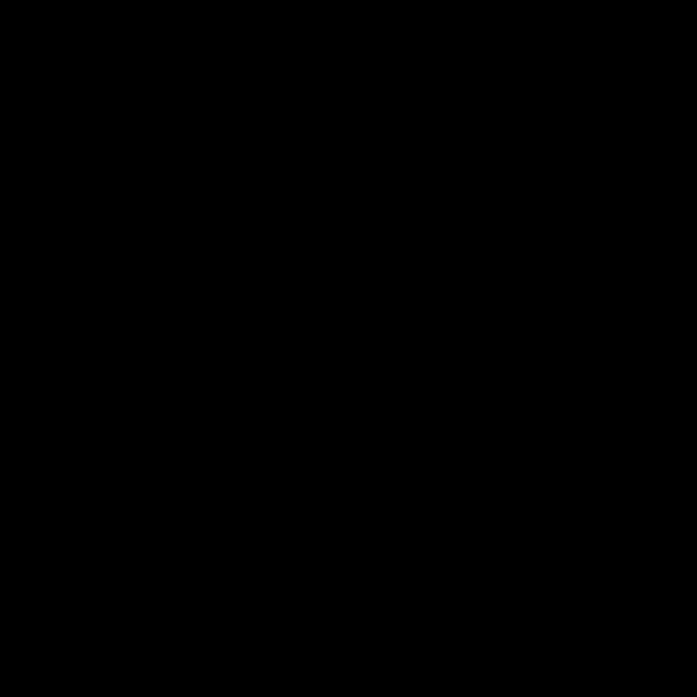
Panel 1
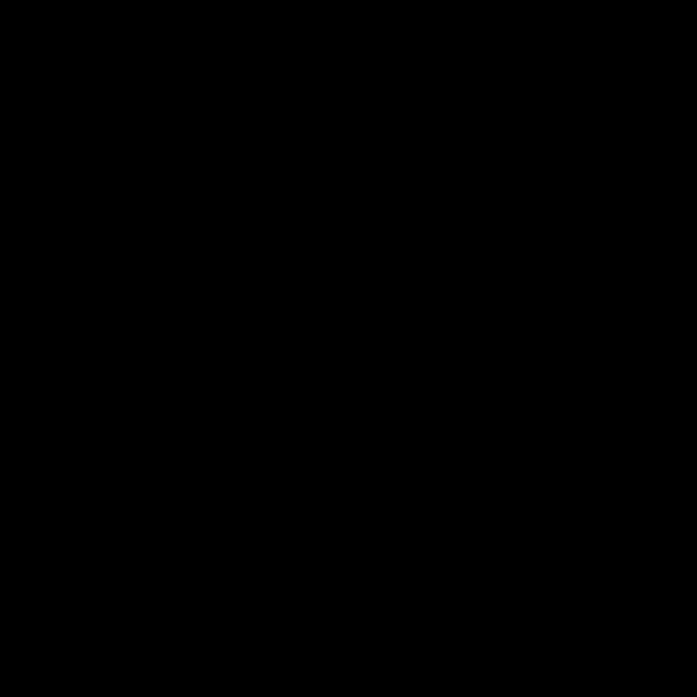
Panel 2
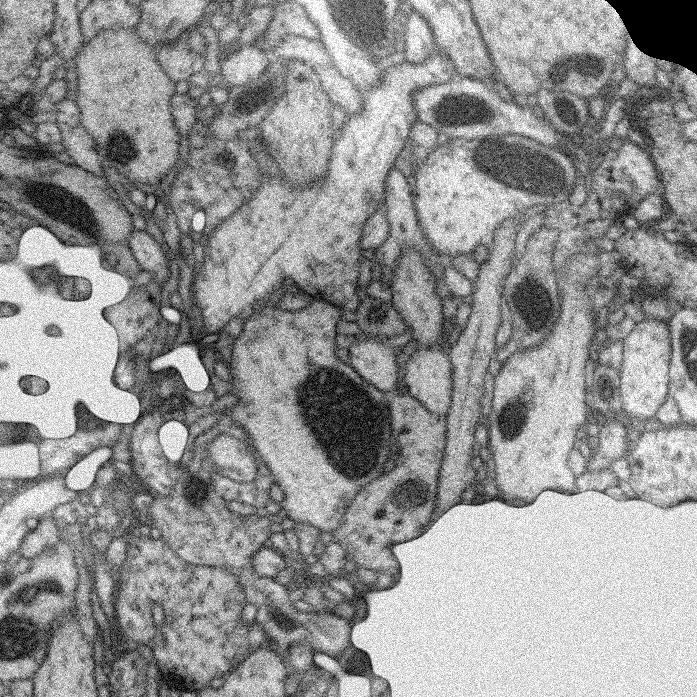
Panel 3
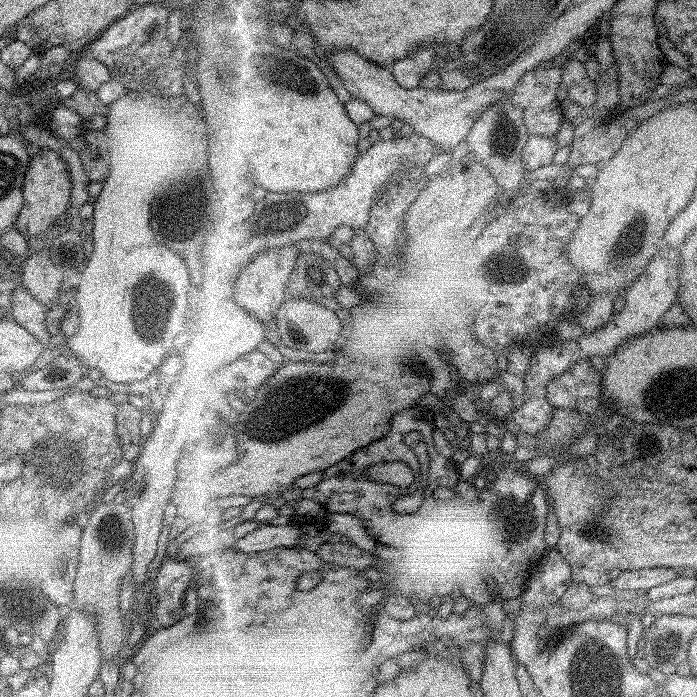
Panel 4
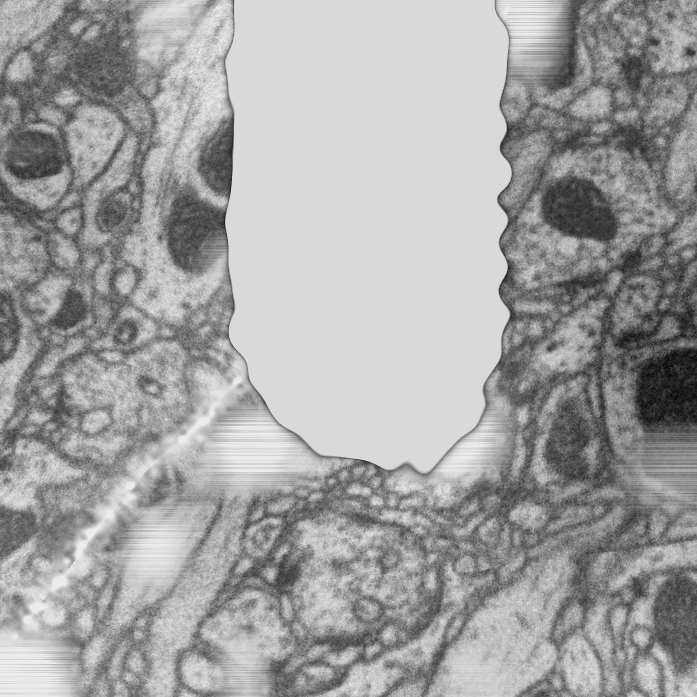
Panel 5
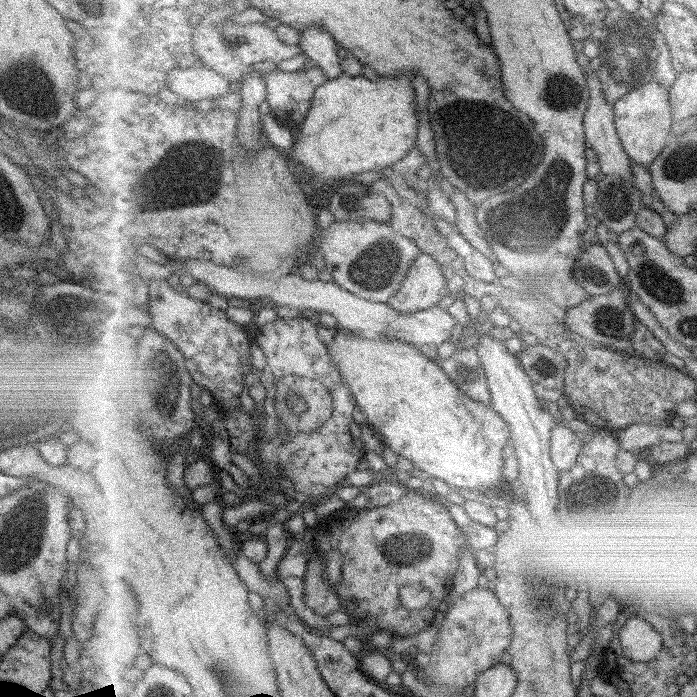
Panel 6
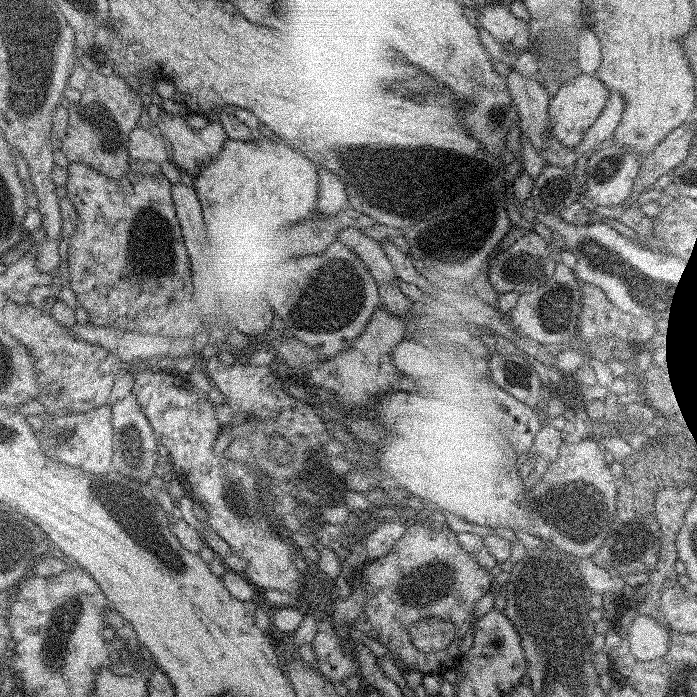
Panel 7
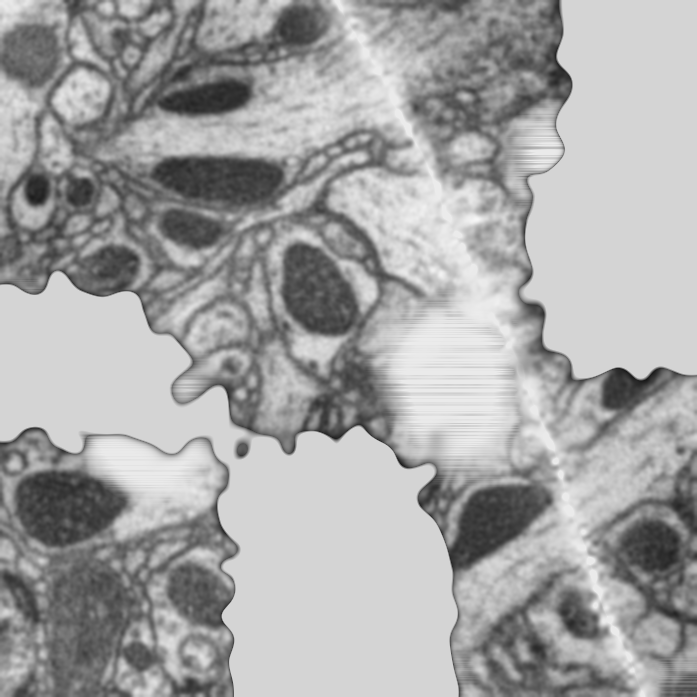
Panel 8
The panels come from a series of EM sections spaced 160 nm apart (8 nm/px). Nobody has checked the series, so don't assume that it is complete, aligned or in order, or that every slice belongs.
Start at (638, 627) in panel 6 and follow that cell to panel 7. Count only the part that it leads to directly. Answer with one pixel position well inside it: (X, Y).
(648, 640)

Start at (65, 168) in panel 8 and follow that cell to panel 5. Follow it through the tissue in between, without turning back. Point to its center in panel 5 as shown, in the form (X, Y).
(23, 71)

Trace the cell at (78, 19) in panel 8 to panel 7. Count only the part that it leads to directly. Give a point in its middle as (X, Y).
(588, 54)

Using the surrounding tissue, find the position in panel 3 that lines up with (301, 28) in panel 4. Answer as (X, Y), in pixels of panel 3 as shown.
(505, 116)

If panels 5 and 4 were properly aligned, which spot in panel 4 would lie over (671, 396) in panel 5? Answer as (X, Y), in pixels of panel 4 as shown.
(610, 476)

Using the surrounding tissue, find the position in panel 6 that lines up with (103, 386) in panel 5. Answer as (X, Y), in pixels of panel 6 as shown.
(641, 392)

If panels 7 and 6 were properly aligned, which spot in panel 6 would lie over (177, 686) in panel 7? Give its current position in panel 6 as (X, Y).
(138, 599)

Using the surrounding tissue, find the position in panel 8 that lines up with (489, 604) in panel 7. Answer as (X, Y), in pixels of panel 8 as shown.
(147, 616)

